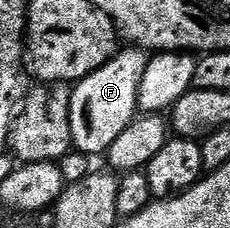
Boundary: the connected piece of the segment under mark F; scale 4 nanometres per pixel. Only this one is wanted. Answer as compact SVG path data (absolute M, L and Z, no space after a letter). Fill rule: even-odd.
M124 47L116 56L107 61L98 71L86 75L82 80L75 82L70 99L70 135L72 136L72 148L77 153L85 153L92 159L96 159L100 153L107 154L108 149L130 127L130 123L138 116L140 104L140 88L142 87L142 75L146 75L146 67L150 60L149 54L139 47Z

